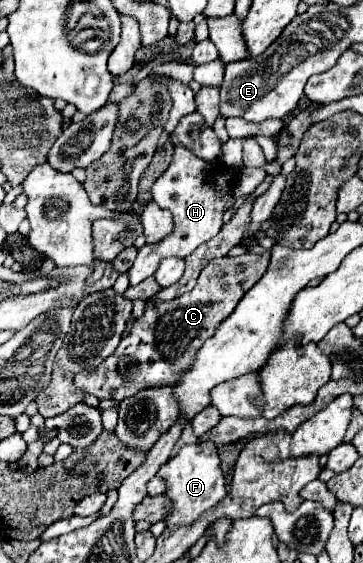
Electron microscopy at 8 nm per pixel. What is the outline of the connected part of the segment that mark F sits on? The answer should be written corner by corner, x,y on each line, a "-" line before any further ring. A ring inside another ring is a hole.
210,440
182,446
180,452
160,468
158,474
164,476
164,480
168,482
166,496
172,500
172,510
164,518
168,526
192,524
194,520
198,520
200,514
204,514
208,508
216,506
226,496
226,482
224,482
224,476
220,470
218,448

